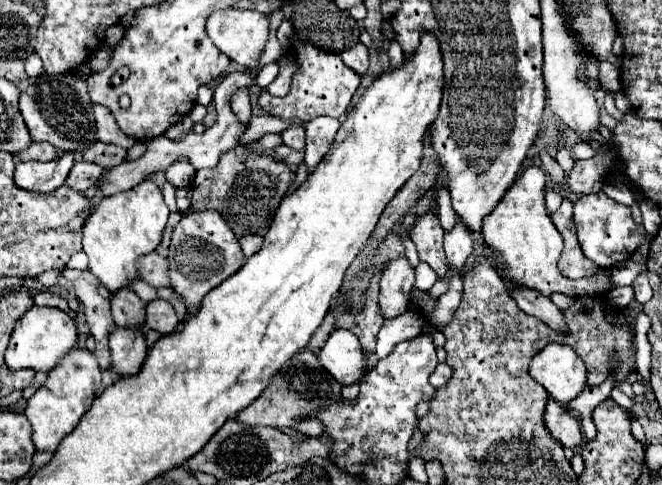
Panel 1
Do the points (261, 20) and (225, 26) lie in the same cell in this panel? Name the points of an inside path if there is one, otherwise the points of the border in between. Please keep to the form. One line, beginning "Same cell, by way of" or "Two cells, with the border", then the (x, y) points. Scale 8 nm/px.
Same cell, by way of (245, 23)

